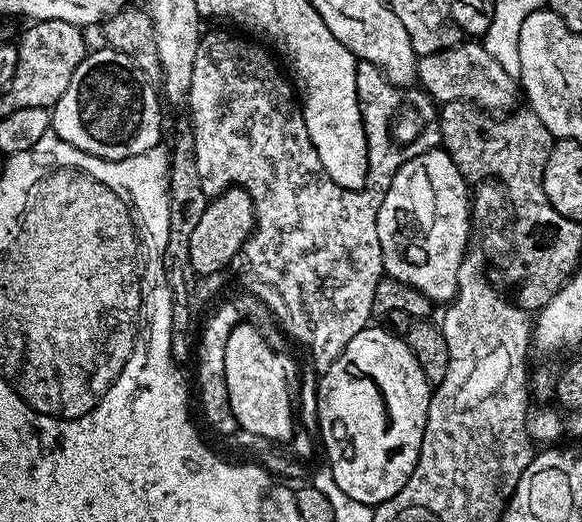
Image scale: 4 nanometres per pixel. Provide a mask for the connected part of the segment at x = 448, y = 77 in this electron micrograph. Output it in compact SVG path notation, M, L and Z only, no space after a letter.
M467 40L447 50L420 57L417 61L416 79L426 95L436 103L468 100L490 114L512 111L517 106L515 104L518 98L521 98L518 79L508 74L507 70L487 53L485 46L475 40Z

